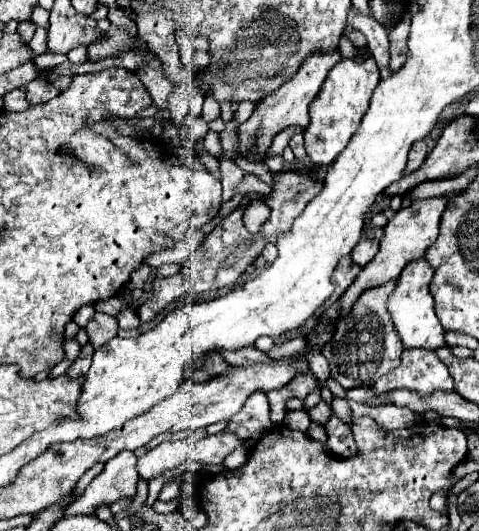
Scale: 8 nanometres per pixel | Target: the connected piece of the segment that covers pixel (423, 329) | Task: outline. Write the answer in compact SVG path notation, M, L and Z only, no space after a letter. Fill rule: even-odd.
M425 258L411 261L403 269L397 289L389 297L389 311L405 349L421 347L421 349L435 351L437 347L445 345L445 331L441 329L441 323L437 321L437 315L433 309L433 297L429 293L429 283L433 279L433 273L435 269L429 265L429 261L425 261Z

